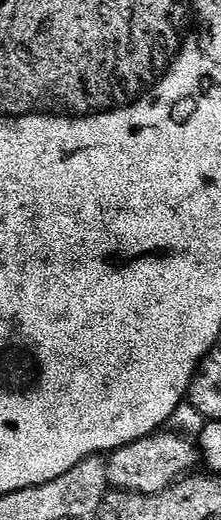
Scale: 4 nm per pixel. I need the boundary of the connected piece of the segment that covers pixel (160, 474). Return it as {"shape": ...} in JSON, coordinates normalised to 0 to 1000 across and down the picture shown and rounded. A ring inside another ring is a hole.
{"shape":[[[715,831],[665,842],[633,842],[489,875],[475,898],[498,937],[516,944],[575,950],[715,950],[765,935],[787,935],[860,910],[873,894],[896,894],[900,867],[819,831]]]}

